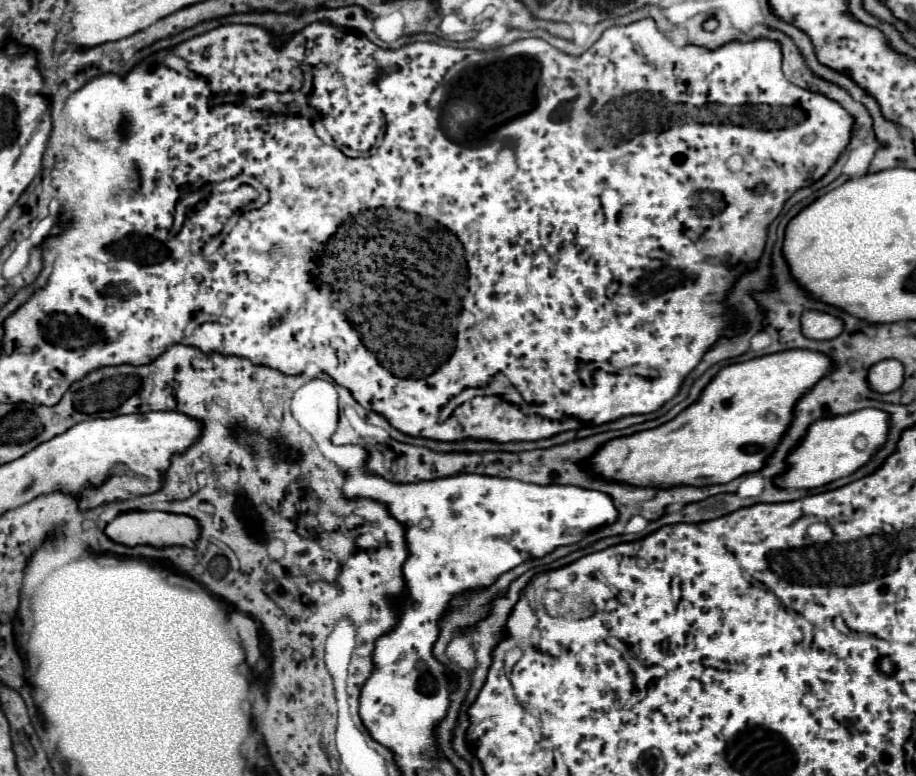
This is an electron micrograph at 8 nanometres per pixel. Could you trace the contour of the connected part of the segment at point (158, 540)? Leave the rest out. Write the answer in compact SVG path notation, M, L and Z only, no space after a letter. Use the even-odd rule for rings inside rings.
M124 512L118 514L112 522L106 524L104 534L112 538L116 544L124 546L154 546L154 548L164 548L164 546L196 546L200 538L200 522L188 514L172 514L172 512Z

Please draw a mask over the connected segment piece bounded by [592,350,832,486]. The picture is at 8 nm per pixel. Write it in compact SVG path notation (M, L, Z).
M784 350L748 362L728 364L706 384L700 398L674 420L652 430L634 432L606 442L604 450L592 458L592 466L596 466L596 474L612 478L612 482L632 482L632 486L676 486L676 482L688 482L688 486L710 486L726 484L746 472L758 472L768 454L778 446L784 430L790 426L798 398L830 370L832 360L810 350Z

